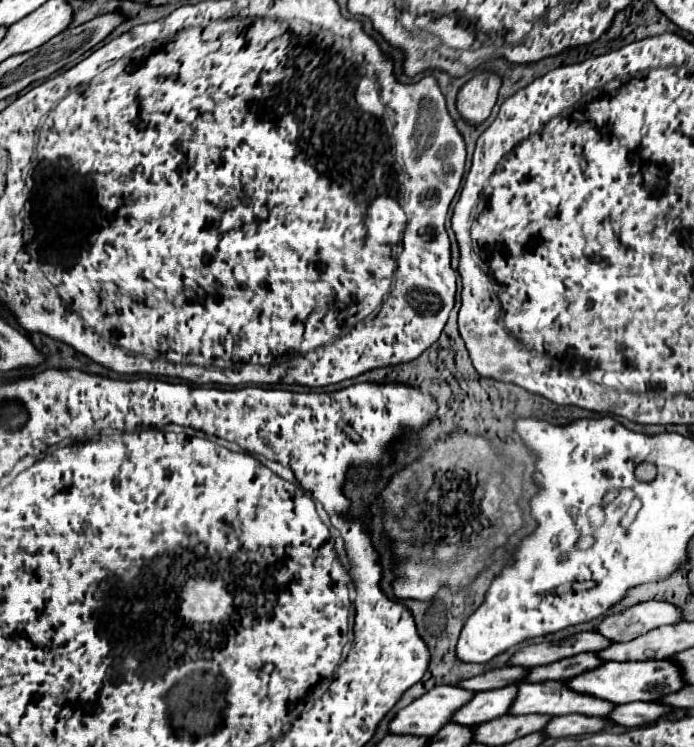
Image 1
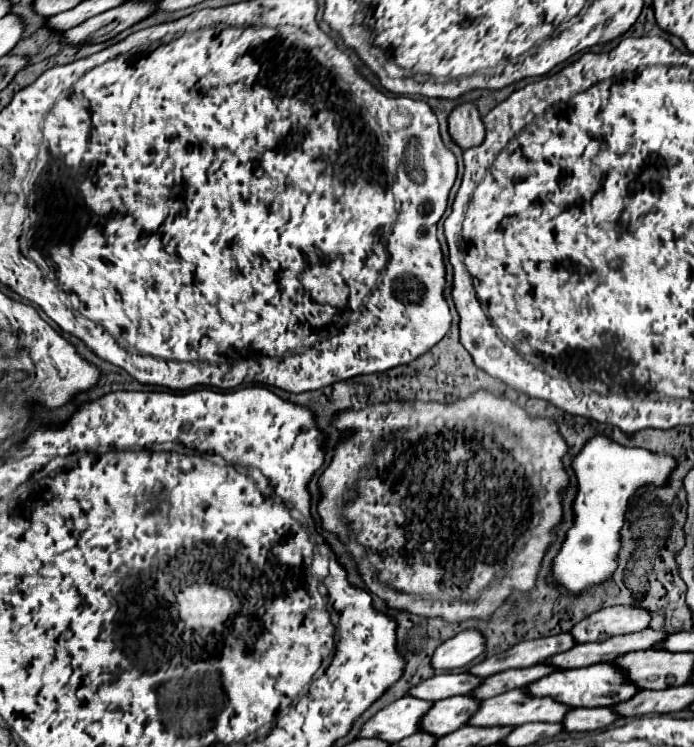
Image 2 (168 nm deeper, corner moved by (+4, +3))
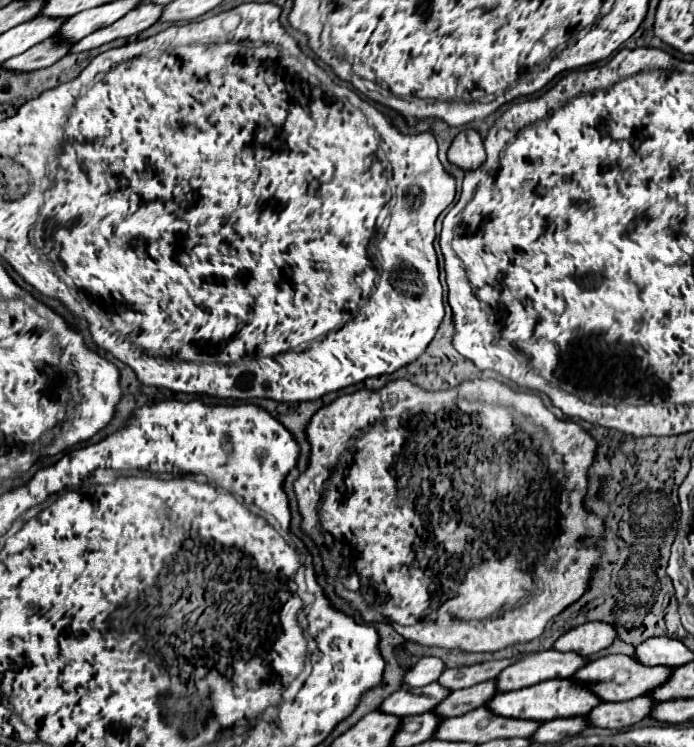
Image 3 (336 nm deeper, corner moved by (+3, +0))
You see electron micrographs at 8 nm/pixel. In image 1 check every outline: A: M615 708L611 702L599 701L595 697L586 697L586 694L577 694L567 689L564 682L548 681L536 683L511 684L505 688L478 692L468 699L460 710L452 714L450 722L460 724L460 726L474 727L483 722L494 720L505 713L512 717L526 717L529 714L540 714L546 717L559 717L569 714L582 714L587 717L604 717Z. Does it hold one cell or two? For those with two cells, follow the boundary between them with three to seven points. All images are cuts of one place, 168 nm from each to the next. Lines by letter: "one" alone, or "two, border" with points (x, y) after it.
A: two, border (517, 685), (514, 698), (507, 707), (506, 712)

